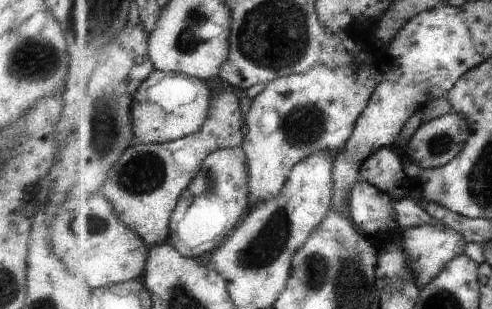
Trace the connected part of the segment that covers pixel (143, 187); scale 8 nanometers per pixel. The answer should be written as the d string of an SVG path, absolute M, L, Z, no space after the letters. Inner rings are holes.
M228 87L213 99L214 106L202 131L165 144L142 144L126 150L122 161L109 171L108 179L100 189L109 200L114 201L116 213L130 229L146 242L146 245L162 245L171 237L174 211L194 178L203 170L206 158L222 148L237 148L244 145L244 125L248 109L242 105L246 91Z

